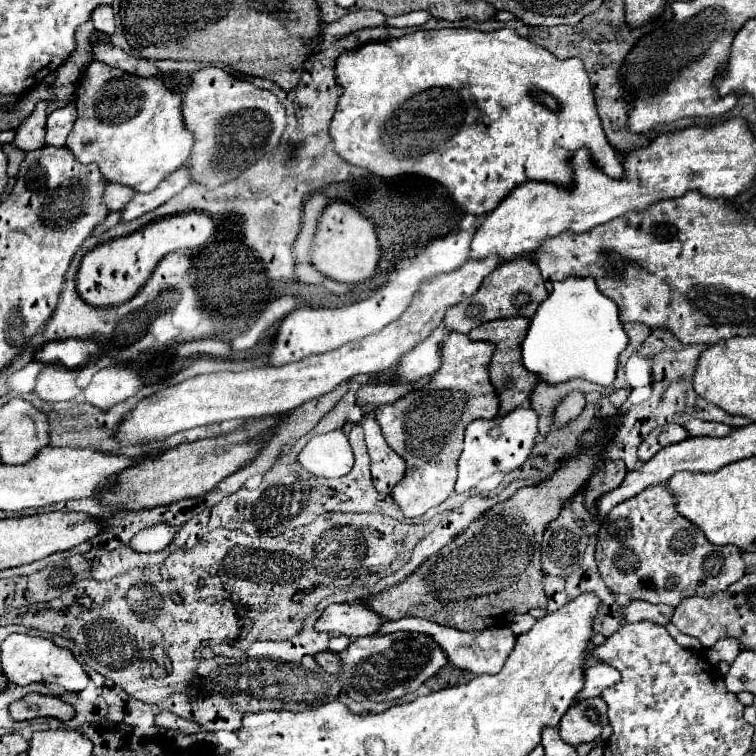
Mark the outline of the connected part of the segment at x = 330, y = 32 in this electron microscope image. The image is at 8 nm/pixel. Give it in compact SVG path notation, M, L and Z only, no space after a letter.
M351 10L347 16L339 18L337 22L331 22L325 26L321 42L323 40L333 40L335 36L345 36L349 32L361 30L361 28L371 28L371 26L383 26L387 16L377 10Z

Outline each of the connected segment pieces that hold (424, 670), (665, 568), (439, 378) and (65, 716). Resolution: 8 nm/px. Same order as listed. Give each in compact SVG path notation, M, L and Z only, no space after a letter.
M393 632L383 636L365 636L351 640L349 648L341 652L343 672L339 676L343 690L353 700L387 702L415 692L427 678L447 664L443 648L427 634L419 632Z
M665 484L649 486L641 494L617 504L601 520L595 546L599 574L615 594L627 594L651 604L677 606L689 596L713 596L745 574L741 552L733 546L713 546L675 510Z
M449 332L441 346L441 368L431 376L429 384L423 390L413 390L407 396L399 398L393 404L379 406L373 414L379 422L387 444L407 462L407 472L403 480L393 490L393 500L401 506L407 518L423 516L427 510L439 506L449 498L457 478L457 460L463 448L463 432L477 418L493 418L497 414L497 396L489 384L487 364L493 356L493 346L489 342L471 342L461 332Z
M29 694L9 706L9 714L13 720L31 720L39 716L51 716L59 720L71 720L75 716L73 706L65 704L63 700L55 696L43 696L43 694Z

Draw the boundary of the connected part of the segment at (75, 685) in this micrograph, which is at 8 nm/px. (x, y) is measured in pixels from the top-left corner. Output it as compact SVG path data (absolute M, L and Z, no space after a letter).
M11 634L1 644L1 668L9 682L19 686L27 686L31 682L45 682L45 684L59 684L69 692L81 692L89 684L89 674L81 668L75 660L71 650L53 644L47 638L35 638L27 634Z

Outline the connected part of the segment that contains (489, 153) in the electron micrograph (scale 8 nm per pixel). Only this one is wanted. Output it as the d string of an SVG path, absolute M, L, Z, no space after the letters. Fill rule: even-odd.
M441 28L441 30L417 30L417 32L411 32L411 34L407 34L407 36L401 36L401 38L391 38L391 40L383 40L383 42L369 42L369 44L363 44L361 48L357 48L357 50L353 50L353 52L347 52L347 54L341 54L339 58L337 58L337 66L335 66L335 76L337 76L337 80L339 80L339 84L343 86L343 96L339 98L339 102L337 102L337 110L335 110L335 116L333 116L333 120L331 120L331 128L329 128L329 134L331 134L331 138L333 138L333 142L335 142L335 152L343 158L343 160L347 160L349 164L353 164L353 166L361 166L361 168L369 168L373 174L377 174L377 176L383 176L383 178L391 178L391 176L397 176L397 174L419 174L419 176L425 176L425 178L431 178L431 180L437 180L439 184L443 184L449 192L451 192L451 196L455 198L455 202L463 208L463 210L467 210L469 214L475 214L475 216L483 216L483 214L489 214L491 210L495 210L495 206L511 192L511 190L515 190L519 184L523 184L523 182L551 182L551 184L557 184L557 186L563 186L563 188L571 188L573 186L573 166L571 166L571 158L575 156L575 152L579 150L579 148L587 148L589 150L589 156L591 156L591 162L601 170L601 172L605 172L607 176L611 176L611 178L617 178L617 180L623 180L625 178L625 168L623 168L623 164L621 164L621 160L617 158L617 152L611 148L611 144L607 142L607 136L605 136L605 132L603 132L603 126L601 126L601 120L599 120L599 114L597 114L597 106L595 106L595 100L593 100L593 90L591 90L591 84L589 84L589 76L587 76L587 72L585 72L585 68L583 68L583 62L581 60L577 60L577 58L569 58L569 60L559 60L559 58L555 58L549 50L545 50L545 48L541 48L541 46L537 46L537 44L531 44L529 40L525 40L525 38L521 38L521 36L517 36L513 30L509 30L509 28L503 28L503 30L497 30L497 32L479 32L479 30L471 30L471 28ZM415 126L423 126L423 134L421 132L417 132L417 134L413 134L413 130L415 130ZM389 128L389 142L385 142L383 140L383 134L385 134L385 130Z

